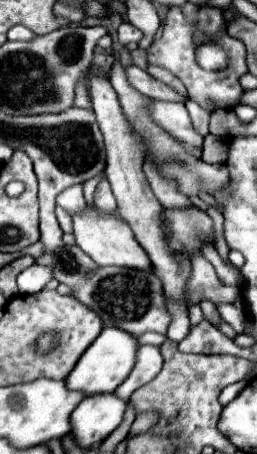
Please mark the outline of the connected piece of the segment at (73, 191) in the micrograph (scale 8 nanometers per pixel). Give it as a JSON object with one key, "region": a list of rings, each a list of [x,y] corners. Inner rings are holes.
{"region":[[[76,184],[76,186],[70,186],[66,188],[58,200],[56,200],[58,206],[62,206],[70,216],[76,216],[76,212],[82,212],[86,208],[86,200],[82,196],[82,184]]]}

